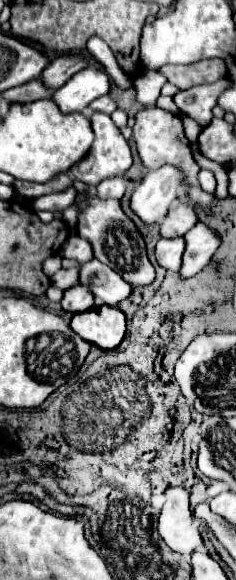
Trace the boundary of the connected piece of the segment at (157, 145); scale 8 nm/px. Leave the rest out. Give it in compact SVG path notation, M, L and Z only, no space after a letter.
M151 106L151 108L143 108L135 114L135 126L133 126L133 138L135 138L135 144L137 144L137 152L139 152L139 158L141 162L145 164L147 170L157 170L165 164L171 164L175 166L177 170L181 170L183 174L183 186L187 186L187 198L191 200L193 206L197 206L201 212L209 214L211 212L211 202L213 202L213 196L203 192L199 188L199 182L197 182L197 174L199 174L199 166L197 162L193 160L191 156L191 148L189 148L189 140L185 138L185 132L183 132L183 124L179 120L179 116L171 114L171 112L165 112L157 106Z

